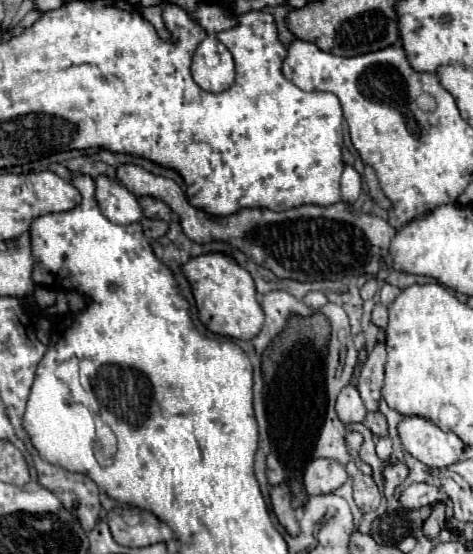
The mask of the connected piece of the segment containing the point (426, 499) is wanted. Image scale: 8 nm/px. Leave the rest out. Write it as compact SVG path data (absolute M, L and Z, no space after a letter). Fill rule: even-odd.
M412 483L400 497L400 505L404 509L418 509L424 505L434 505L438 501L444 499L444 493L434 487L434 485L426 485L426 483Z

